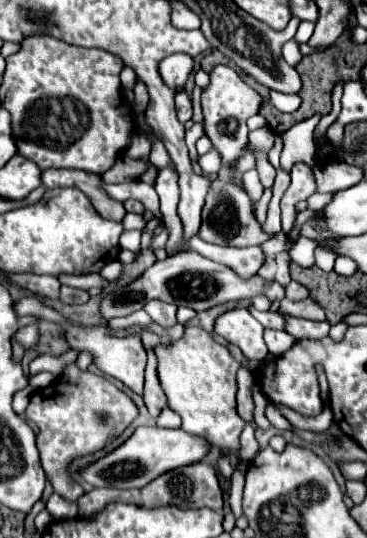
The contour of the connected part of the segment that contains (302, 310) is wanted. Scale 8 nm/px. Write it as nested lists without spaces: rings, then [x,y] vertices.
[[[283,299],[280,302],[277,301],[272,304],[271,310],[281,311],[285,315],[291,315],[291,317],[303,317],[303,319],[313,319],[313,321],[327,321],[325,317],[325,311],[313,301],[313,299],[305,299],[305,301],[289,301],[289,299]]]

